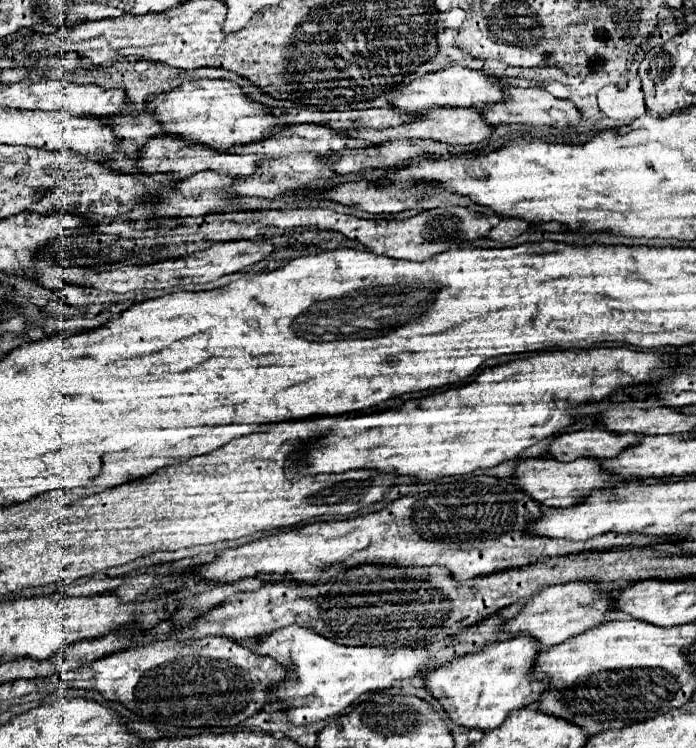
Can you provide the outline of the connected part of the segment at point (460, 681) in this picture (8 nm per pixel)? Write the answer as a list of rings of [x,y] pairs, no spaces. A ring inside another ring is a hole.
[[[522,634],[504,642],[494,642],[482,652],[458,656],[438,670],[430,670],[424,680],[428,690],[434,698],[440,700],[452,722],[488,732],[498,728],[506,720],[508,712],[540,700],[542,692],[546,690],[546,680],[534,678],[536,656],[538,640]]]

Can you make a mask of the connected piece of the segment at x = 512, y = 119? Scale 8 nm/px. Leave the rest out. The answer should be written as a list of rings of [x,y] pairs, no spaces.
[[[510,84],[506,88],[506,100],[498,102],[498,104],[488,104],[484,106],[484,116],[492,126],[502,124],[528,124],[528,126],[552,126],[552,128],[570,128],[570,126],[578,126],[584,122],[584,114],[570,102],[570,100],[562,100],[562,98],[554,98],[552,94],[548,94],[544,88],[540,86],[516,86]]]

